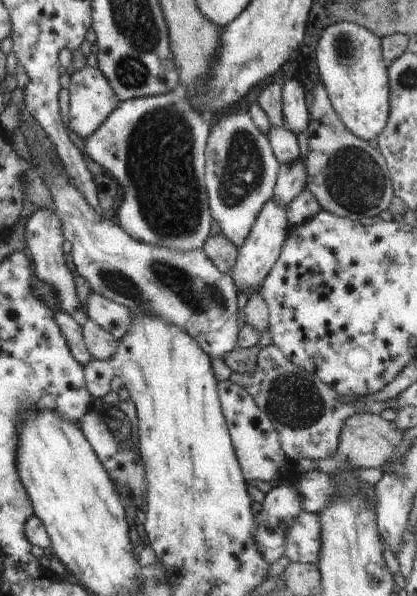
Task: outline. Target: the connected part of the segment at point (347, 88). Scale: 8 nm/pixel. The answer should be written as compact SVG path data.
M343 20L325 27L316 47L319 78L341 122L358 139L374 139L386 127L390 111L389 79L381 39L368 28Z

